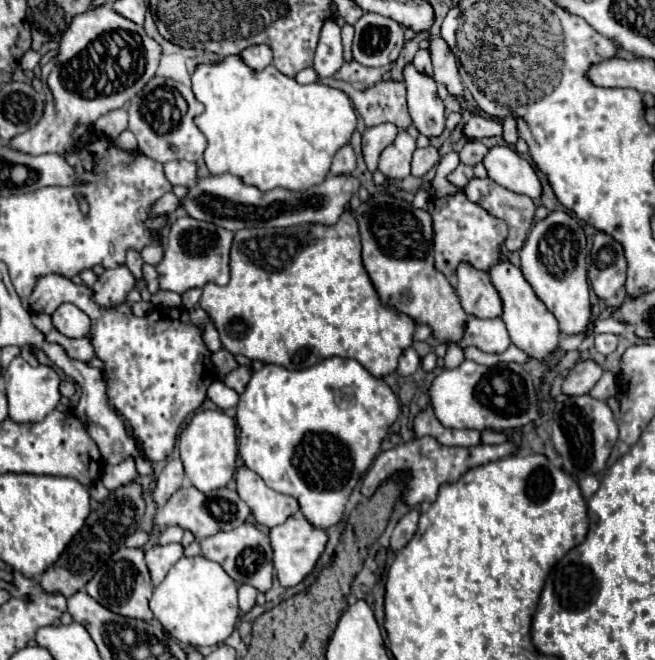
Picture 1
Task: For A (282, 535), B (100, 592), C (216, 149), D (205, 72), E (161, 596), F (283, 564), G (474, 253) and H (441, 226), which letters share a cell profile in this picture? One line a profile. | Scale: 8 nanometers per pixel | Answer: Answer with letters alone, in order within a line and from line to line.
A F
B
C D
E
G H

